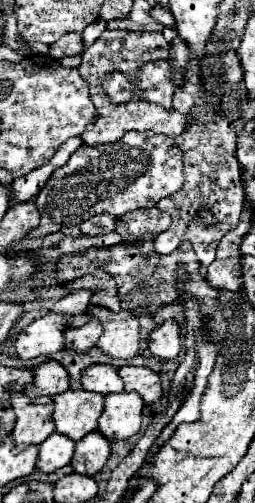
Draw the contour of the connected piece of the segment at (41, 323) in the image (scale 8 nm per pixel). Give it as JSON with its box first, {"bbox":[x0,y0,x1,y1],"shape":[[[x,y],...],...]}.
{"bbox":[16,314,72,360],"shape":[[[46,314],[34,320],[22,330],[16,340],[16,354],[22,360],[36,356],[50,356],[64,348],[64,330],[68,328],[72,316],[66,314]]]}

